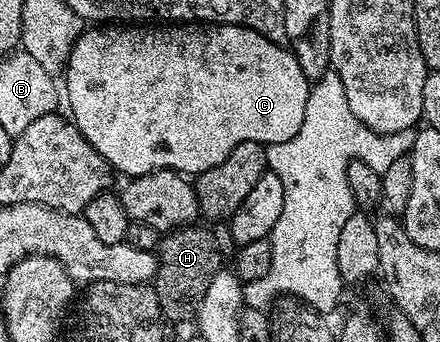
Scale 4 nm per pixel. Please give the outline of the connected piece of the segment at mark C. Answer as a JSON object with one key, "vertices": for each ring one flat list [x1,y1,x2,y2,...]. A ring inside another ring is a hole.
{"vertices":[[169,23,167,26,92,26,89,30,81,31,81,34,76,39,76,44,72,48,71,54,69,54,68,63,66,67,66,75,68,74,68,104,72,107,72,113,70,113,71,119,74,121,76,128,86,138,87,142,90,142,94,150,105,159,105,162,115,170,124,175,124,178,131,178,134,176,141,176,142,174,150,174,151,172,157,172,158,170,166,170,167,168,172,172,179,172,181,174,199,174,210,170,214,166,218,166,218,162,222,162,226,157,231,154,234,149,242,142,258,142,265,146,286,142,288,139,293,138,294,134,298,134,298,129,302,127,302,118,306,118,306,102,308,101,308,93,310,91,310,81,306,74,302,72,301,67,298,64,297,58,294,58,291,48,284,44,275,44,270,38,266,38,262,34,258,34,254,30,249,28,243,28,237,24,208,24,207,26,193,26,191,23]]}

